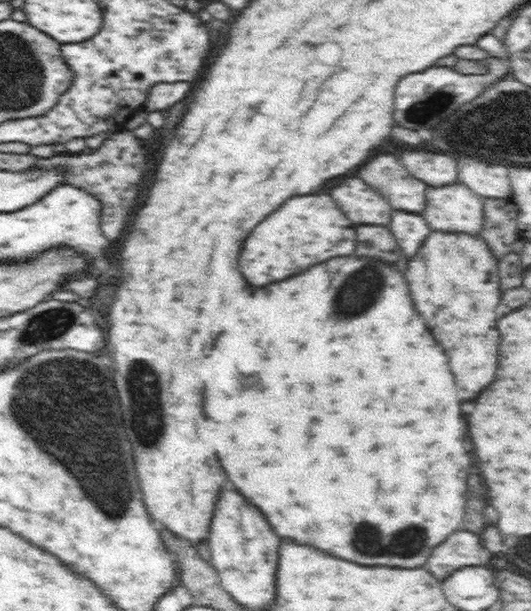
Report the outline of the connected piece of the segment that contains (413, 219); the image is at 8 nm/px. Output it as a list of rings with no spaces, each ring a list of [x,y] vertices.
[[[392,210],[389,230],[404,255],[411,258],[417,253],[421,243],[427,239],[431,229],[422,214],[409,214],[403,213],[401,210]]]

